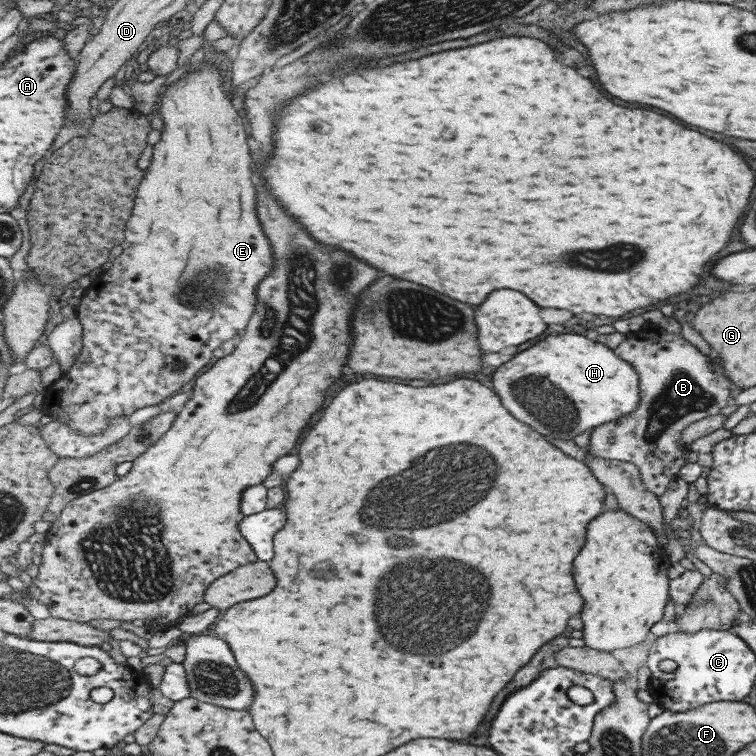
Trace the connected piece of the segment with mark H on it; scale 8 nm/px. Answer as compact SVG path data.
M579 334L547 336L535 346L519 352L511 362L503 364L493 374L495 378L491 379L494 389L499 392L505 408L509 408L513 416L527 422L531 428L537 428L537 432L545 436L555 436L563 440L572 440L584 430L593 430L631 414L640 400L637 373L632 365L619 360L607 346L587 340Z

